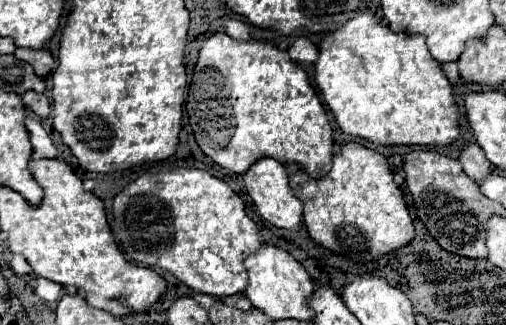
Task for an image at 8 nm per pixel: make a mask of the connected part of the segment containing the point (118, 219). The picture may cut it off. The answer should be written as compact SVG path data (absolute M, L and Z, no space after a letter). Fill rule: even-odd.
M177 168L159 174L145 172L137 182L129 184L121 194L115 196L113 222L115 242L129 262L147 268L169 270L195 292L215 298L227 298L245 292L247 270L243 262L249 254L255 254L263 246L261 232L245 214L243 200L229 188L229 184L197 168Z

